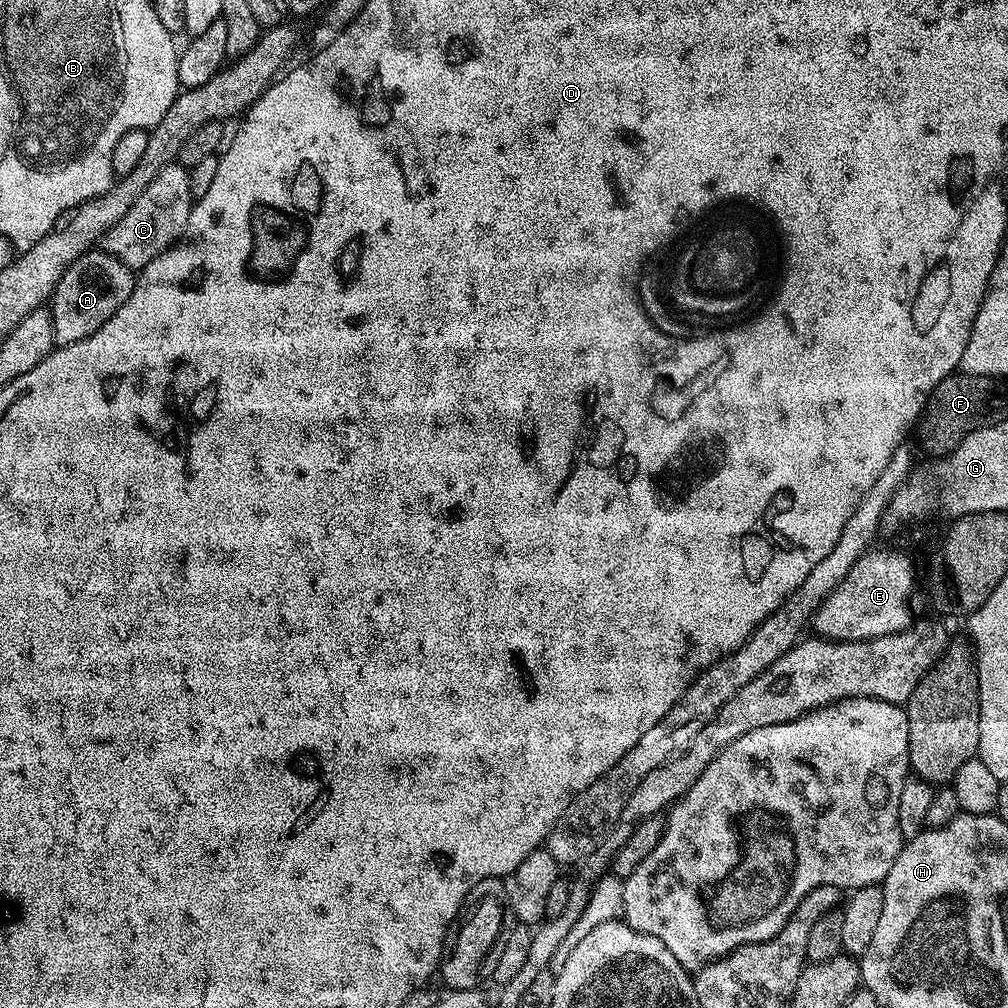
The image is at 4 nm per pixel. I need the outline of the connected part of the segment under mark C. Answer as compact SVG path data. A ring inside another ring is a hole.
M177 162L168 164L142 190L142 198L114 222L107 232L100 237L98 244L105 252L112 256L117 256L128 268L139 270L145 268L158 254L162 254L167 248L179 241L184 234L184 228L188 224L188 219L192 213L194 197L192 194L192 177L189 169L182 167Z

